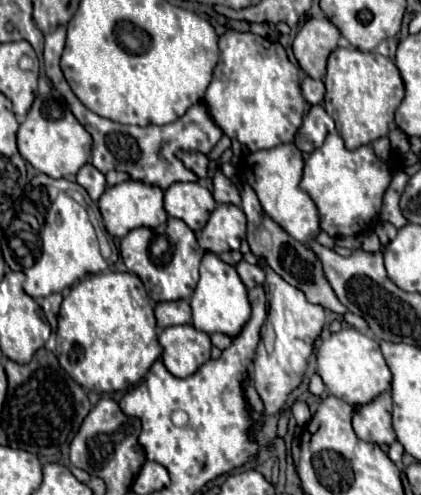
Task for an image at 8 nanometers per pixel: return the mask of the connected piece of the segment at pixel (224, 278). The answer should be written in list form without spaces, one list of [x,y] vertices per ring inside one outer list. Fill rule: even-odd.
[[[206,253],[200,265],[200,281],[190,299],[192,307],[192,325],[206,333],[224,333],[234,337],[240,333],[242,325],[250,319],[250,303],[246,295],[246,287],[240,281],[236,269],[226,265],[218,255]]]

